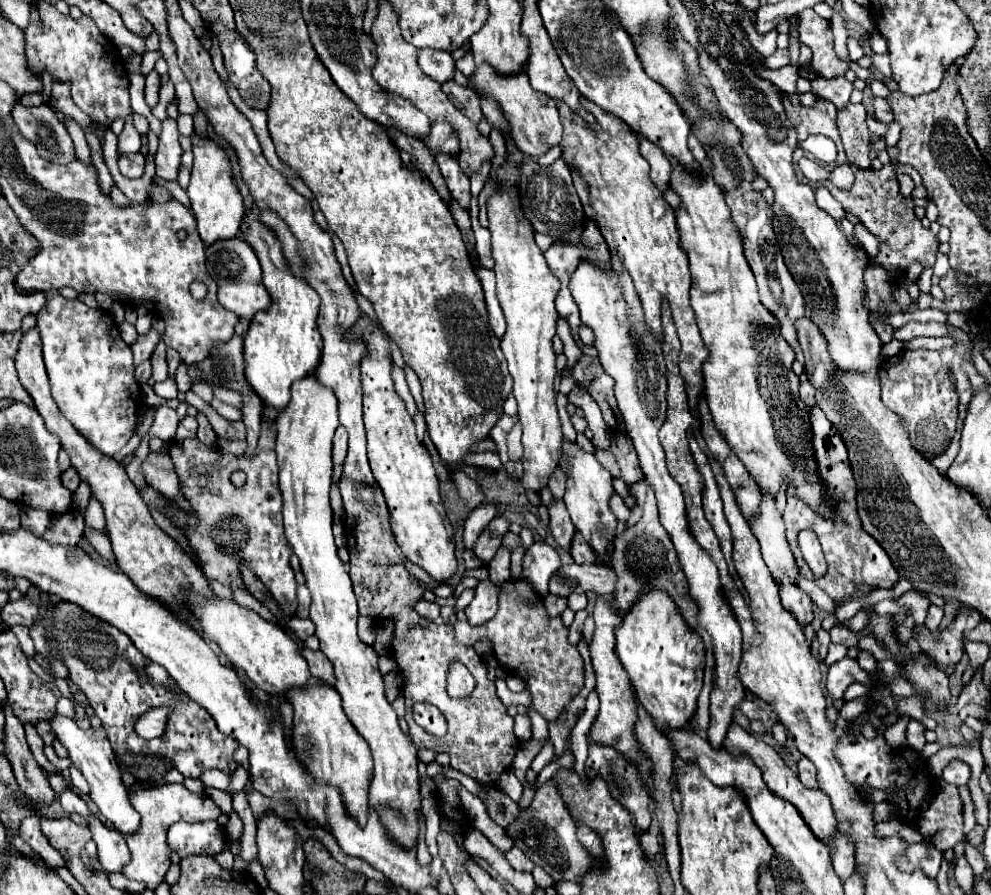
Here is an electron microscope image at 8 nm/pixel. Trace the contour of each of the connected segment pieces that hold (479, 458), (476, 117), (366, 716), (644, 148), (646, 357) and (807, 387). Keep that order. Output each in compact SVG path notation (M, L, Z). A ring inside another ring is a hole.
M492 452L471 453L465 456L465 464L498 470L502 467L498 454Z
M447 80L441 88L443 88L443 92L449 96L449 100L451 100L467 118L471 118L475 124L481 120L479 96L477 96L473 90L463 88L463 86L455 84L453 80Z
M313 374L307 376L307 380L299 380L299 384L295 384L295 388L291 388L291 404L289 404L289 406L279 414L279 418L277 418L277 462L279 462L279 490L281 490L281 494L283 494L285 536L287 536L289 544L293 546L293 552L297 554L297 558L299 558L299 562L301 562L301 570L303 570L303 574L305 574L305 584L307 584L307 588L309 588L309 592L311 592L311 622L317 626L317 632L315 632L315 634L317 634L317 638L319 638L319 642L321 642L321 652L331 660L331 664L333 664L333 668L335 668L335 676L337 676L335 690L341 694L343 710L345 710L345 714L349 716L349 720L353 722L353 726L357 728L357 732L367 740L367 744L369 744L369 748L371 748L371 754L373 754L373 764L375 764L375 766L373 766L373 776L371 776L371 784L369 784L369 804L371 804L373 808L377 808L383 824L389 828L389 834L391 834L401 846L409 848L409 846L417 846L417 834L419 834L417 810L421 808L421 796L419 796L419 774L417 774L417 748L415 748L413 742L401 732L399 722L397 722L397 714L395 714L395 710L391 708L391 704L389 704L387 698L385 698L383 678L381 678L379 668L377 668L377 652L375 652L371 646L363 644L363 642L359 640L359 636L357 636L357 618L359 618L359 612L357 612L357 600L355 600L355 594L353 594L353 584L351 584L349 574L347 574L345 568L343 568L343 562L341 562L339 556L337 556L337 546L335 546L335 542L333 542L333 532L331 532L331 520L333 520L333 516L331 516L331 504L329 504L329 486L331 486L331 474L333 474L331 442L333 442L333 434L335 434L337 426L339 426L339 420L337 420L337 398L335 398L335 394L333 394L329 388L323 388L323 386L315 380ZM381 804L389 804L391 808L401 810L403 816L405 816L405 820L399 820L399 818L397 818L391 810L387 810L387 808L379 810Z
M641 138L641 156L651 164L651 180L661 190L665 190L671 176L671 164L667 156L661 152L661 148L655 148L655 144L649 142L647 138Z
M583 260L575 270L575 274L571 276L569 290L581 310L581 322L589 326L595 334L599 362L603 364L605 372L615 380L615 398L625 422L625 430L635 444L645 478L649 480L655 492L661 524L671 536L671 542L677 550L677 558L689 582L689 596L695 600L699 608L697 612L699 624L709 632L713 640L715 684L711 690L711 708L709 708L711 724L707 728L707 742L711 744L711 748L719 750L723 746L727 728L731 726L735 706L745 700L745 688L737 678L737 668L741 662L741 628L723 594L715 562L711 560L707 550L697 544L697 540L691 534L681 486L673 480L673 476L667 470L665 452L657 436L659 428L665 422L665 410L667 410L667 370L665 370L663 352L661 346L657 346L651 340L651 336L647 336L647 326L643 320L643 308L639 296L635 294L631 278L627 278L625 274L621 278L611 278L609 274L603 274L595 264Z
M803 382L803 384L799 386L799 394L801 394L801 398L803 398L803 402L805 402L807 408L813 408L813 406L817 404L817 402L815 402L815 388L813 388L811 382Z

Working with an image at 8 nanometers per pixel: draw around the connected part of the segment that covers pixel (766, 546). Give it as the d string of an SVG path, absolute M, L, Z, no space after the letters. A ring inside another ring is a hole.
M763 500L759 516L755 518L755 524L751 524L751 528L761 544L763 560L771 568L771 574L779 576L779 572L787 572L787 576L795 580L797 564L785 538L785 524L771 500Z

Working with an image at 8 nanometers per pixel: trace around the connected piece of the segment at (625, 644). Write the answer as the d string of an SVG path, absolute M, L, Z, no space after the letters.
M655 592L655 596L643 596L643 600L625 614L623 624L615 630L615 640L615 654L631 676L635 696L655 720L655 726L661 732L685 728L695 716L697 696L703 686L705 646L699 634L683 624L683 616L679 616L667 596Z

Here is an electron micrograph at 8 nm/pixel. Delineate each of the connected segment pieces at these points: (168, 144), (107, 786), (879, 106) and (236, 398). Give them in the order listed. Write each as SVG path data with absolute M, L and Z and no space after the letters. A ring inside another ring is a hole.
M165 118L161 122L161 136L159 136L159 150L155 154L157 176L163 180L177 180L179 164L181 164L181 144L179 144L179 130L177 122Z
M55 714L49 722L51 722L51 728L53 728L57 740L67 748L71 764L75 768L79 768L81 774L85 776L85 780L89 782L91 800L99 806L99 812L103 814L103 818L113 822L113 826L121 832L135 832L135 828L139 826L139 814L131 808L131 804L127 800L127 788L121 782L119 764L117 764L117 758L109 746L109 740L107 740L107 734L103 732L103 728L99 728L97 732L93 728L81 730L73 718L67 718L63 714Z
M875 98L873 100L873 116L879 122L885 122L885 124L891 124L893 122L893 112L891 112L889 104L883 98Z
M225 387L216 388L215 396L222 402L237 407L238 409L241 409L243 406L241 394L229 388Z

